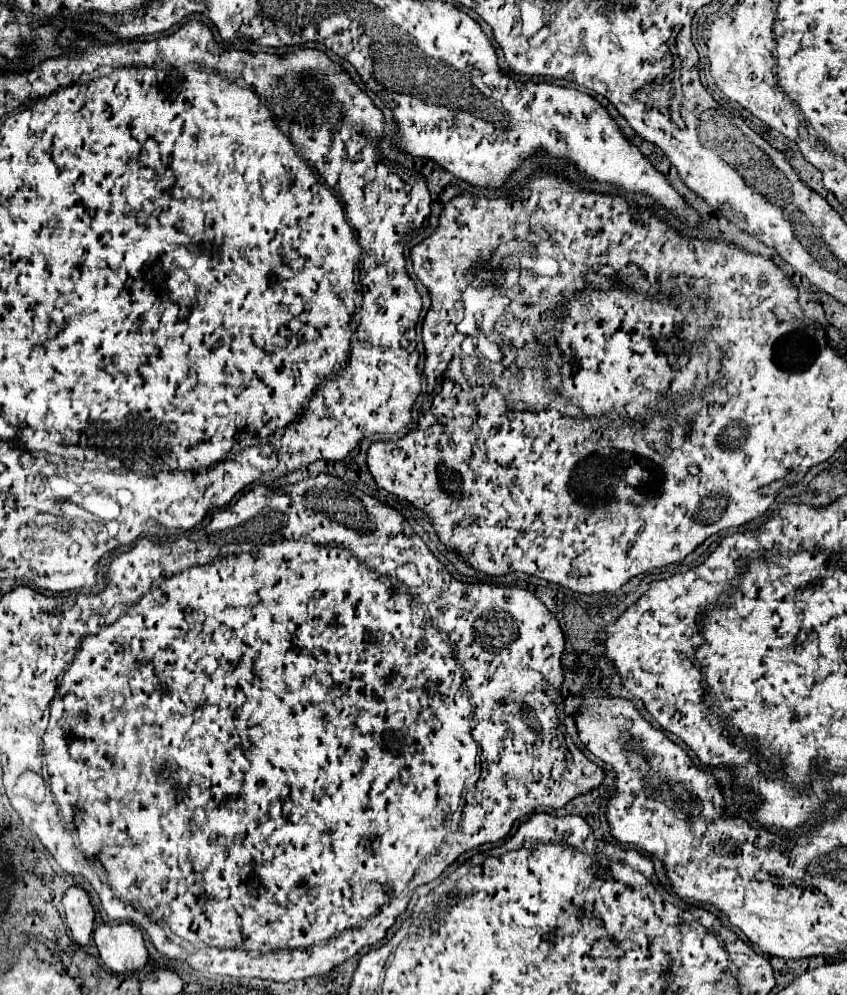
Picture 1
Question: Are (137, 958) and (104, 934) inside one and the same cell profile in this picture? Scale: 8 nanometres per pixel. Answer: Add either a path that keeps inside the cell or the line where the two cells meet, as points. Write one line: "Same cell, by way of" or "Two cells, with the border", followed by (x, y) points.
Same cell, by way of (127, 950)

